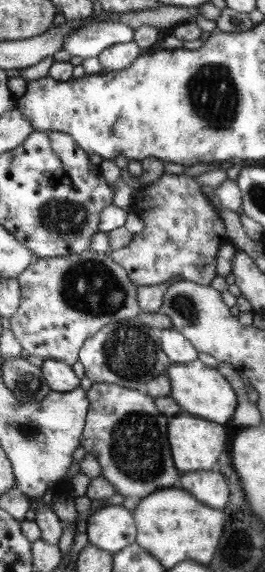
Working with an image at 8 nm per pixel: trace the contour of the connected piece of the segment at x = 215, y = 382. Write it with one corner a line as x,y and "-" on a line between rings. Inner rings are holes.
194,360
185,364
171,364
164,371
170,380
169,398
180,408
181,412
198,417
208,422
227,424
234,416
237,399
230,384
215,369

